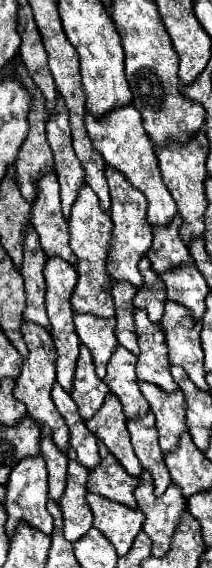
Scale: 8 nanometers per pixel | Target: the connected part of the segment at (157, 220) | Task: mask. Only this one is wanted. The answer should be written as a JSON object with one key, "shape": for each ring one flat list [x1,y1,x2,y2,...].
{"shape":[[122,107,120,111,112,111,108,119,92,119,92,115,86,115,86,129,92,139,94,149,104,157,106,165,116,167,126,175,126,179,146,195,148,199,148,223,152,227,168,227,172,219,178,213,178,207,168,191,168,187,162,181,160,169,158,169,158,157,154,151,154,143,148,139,148,133,144,131,142,117,134,107]]}

